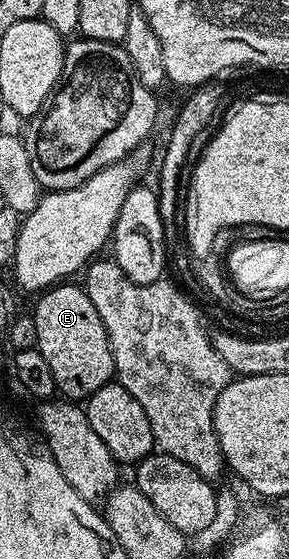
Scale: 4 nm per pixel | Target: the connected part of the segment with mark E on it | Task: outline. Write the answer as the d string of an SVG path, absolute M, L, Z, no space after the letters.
M70 284L47 289L32 309L36 320L36 349L48 360L52 376L56 376L57 393L70 400L85 400L115 377L112 348L96 304L88 300L81 285L66 285Z

